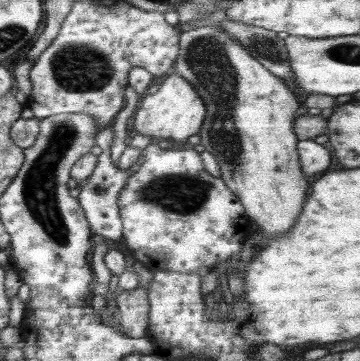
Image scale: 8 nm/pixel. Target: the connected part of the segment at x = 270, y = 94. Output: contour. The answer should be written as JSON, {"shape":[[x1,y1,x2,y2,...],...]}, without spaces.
{"shape":[[222,25,200,26,179,35,178,57,173,71,190,82,207,109,202,129,197,132,201,138,199,149,209,152,218,161,220,178,236,194,248,218,264,230,264,240,290,230,304,206,306,190,309,190,297,154,299,139,293,129,296,110,302,105,284,80,262,66,238,39,222,29]]}

